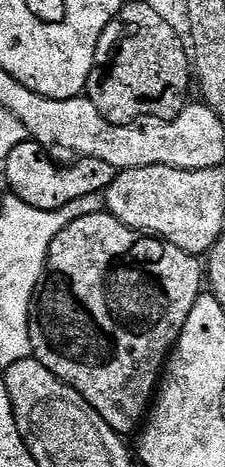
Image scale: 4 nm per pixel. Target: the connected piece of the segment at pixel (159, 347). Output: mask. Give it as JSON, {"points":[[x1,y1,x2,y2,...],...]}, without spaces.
{"points":[[97,209,88,215,73,219,71,225,67,225,55,237,55,241,49,250,49,261,47,270,39,284,39,289,33,295,33,309,29,317,29,328,31,329,32,358,37,359,59,381,63,381,71,389,75,389,115,429,122,437,129,437,129,434,136,432,142,426,147,412,151,407,151,400,159,387,159,380,163,375,163,368,170,358,171,352,176,344,177,338,181,335,183,325,191,313,191,305,203,294,203,267,199,264,198,256,188,255,183,249,158,239,155,235,146,235,143,231,137,231,134,227,128,227,119,222,113,215,104,210]]}

